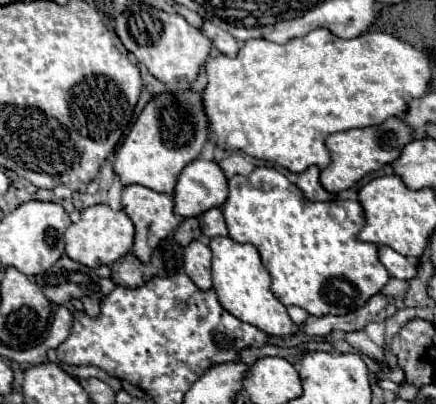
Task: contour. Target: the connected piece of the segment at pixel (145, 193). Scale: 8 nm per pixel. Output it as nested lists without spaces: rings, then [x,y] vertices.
[[[125,185],[121,197],[123,197],[123,211],[129,215],[129,219],[135,225],[135,245],[131,251],[143,263],[147,263],[151,259],[151,253],[159,245],[159,241],[167,237],[171,231],[175,231],[175,227],[179,225],[179,217],[173,211],[173,197],[165,193],[157,193],[143,185]]]

